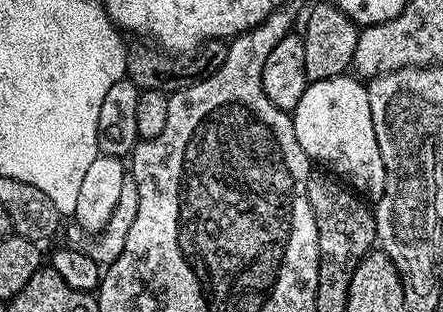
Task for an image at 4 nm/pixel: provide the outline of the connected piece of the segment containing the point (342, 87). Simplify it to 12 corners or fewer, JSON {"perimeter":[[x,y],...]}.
{"perimeter":[[365,82],[305,84],[290,113],[309,162],[361,198],[386,167]]}

